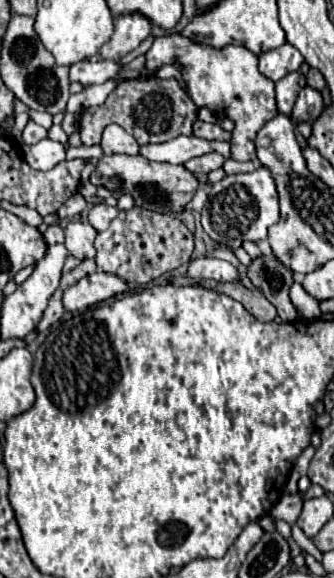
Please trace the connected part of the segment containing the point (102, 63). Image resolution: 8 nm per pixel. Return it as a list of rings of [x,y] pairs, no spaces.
[[[83,60],[69,68],[69,80],[81,82],[83,86],[103,84],[105,80],[115,78],[119,70],[119,64],[113,60]]]

